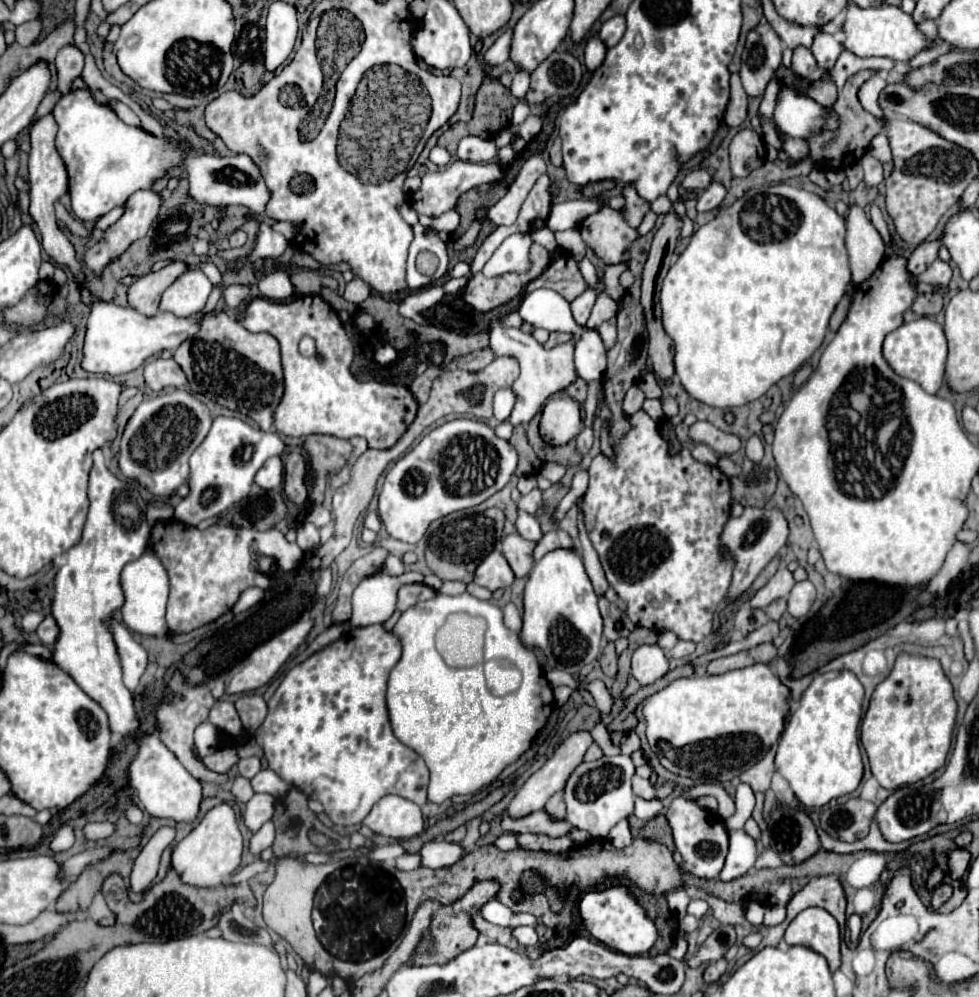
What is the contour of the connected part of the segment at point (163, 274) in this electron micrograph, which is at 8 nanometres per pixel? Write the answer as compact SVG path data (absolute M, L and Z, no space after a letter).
M170 263L156 273L148 273L140 277L128 289L128 305L146 317L154 317L158 313L158 303L166 287L170 287L182 273L186 271L186 263Z

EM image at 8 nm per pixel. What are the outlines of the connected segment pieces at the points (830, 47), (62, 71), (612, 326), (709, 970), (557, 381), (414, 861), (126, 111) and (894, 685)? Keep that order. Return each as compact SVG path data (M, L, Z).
M818 31L818 35L814 35L814 43L810 47L812 55L816 57L816 61L822 69L832 69L838 55L842 53L842 49L844 47L832 35L828 35L824 31Z
M76 45L62 47L56 55L54 65L56 65L56 89L64 97L70 93L72 81L80 75L80 71L84 67L84 55Z
M616 317L604 321L598 329L598 333L602 335L602 343L606 349L612 349L614 343L616 343Z
M718 959L706 967L704 981L718 981L724 971L726 971L726 959Z
M494 323L488 333L490 333L490 349L496 355L512 355L520 363L520 374L512 386L516 393L516 405L510 413L512 425L530 423L530 419L540 411L540 407L550 395L566 389L578 379L574 367L574 339L546 351L530 333L524 333L522 329L512 329L504 327L502 323Z
M402 855L396 859L396 869L400 871L410 871L420 865L420 855Z
M112 99L112 101L110 101L110 107L114 109L114 113L116 113L116 115L126 123L126 125L140 127L140 119L138 119L138 115L136 115L128 105L124 105L124 103L120 103L120 101Z
M900 653L890 675L874 689L860 727L860 743L878 783L888 791L896 791L938 771L946 763L952 745L956 711L954 689L940 661Z

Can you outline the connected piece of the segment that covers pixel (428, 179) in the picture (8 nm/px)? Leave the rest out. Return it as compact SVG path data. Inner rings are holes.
M454 161L452 165L448 165L444 171L438 173L428 173L422 177L422 185L420 189L412 195L412 207L418 213L424 213L428 217L438 217L450 209L454 209L456 199L466 193L468 189L474 189L478 185L484 183L496 183L504 177L506 169L500 163L470 163L470 161Z

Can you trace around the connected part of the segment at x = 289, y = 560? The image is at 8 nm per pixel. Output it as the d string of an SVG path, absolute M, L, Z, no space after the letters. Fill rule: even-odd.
M176 519L158 523L152 529L148 549L160 557L170 577L166 627L172 633L188 633L216 621L220 615L232 609L240 593L248 587L266 589L272 579L252 567L258 555L276 559L278 575L294 569L304 559L304 551L296 543L288 543L278 529L254 531L254 527L234 529L212 525L200 531L196 527L186 527Z

